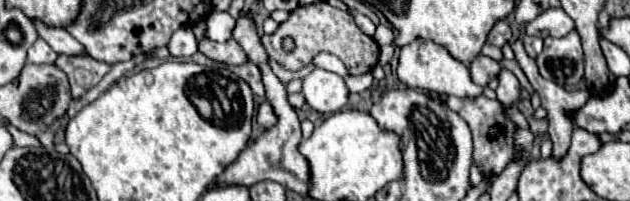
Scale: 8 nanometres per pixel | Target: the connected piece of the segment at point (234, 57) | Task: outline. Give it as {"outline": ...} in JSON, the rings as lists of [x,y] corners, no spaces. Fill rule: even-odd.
{"outline":[[[203,39],[199,43],[199,51],[203,55],[207,55],[209,59],[219,61],[219,63],[227,63],[227,65],[243,65],[243,63],[247,63],[245,51],[233,39],[225,41],[225,43],[215,43],[211,39]]]}

